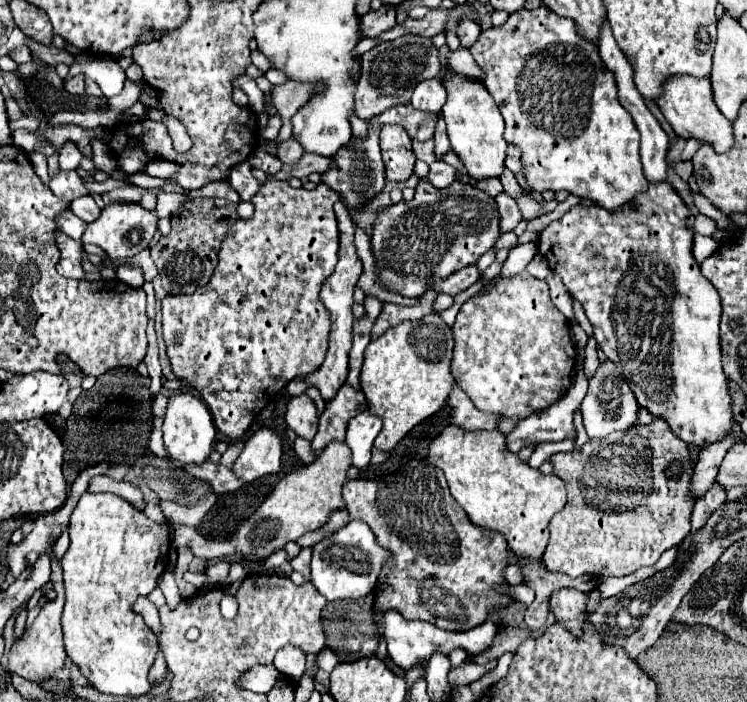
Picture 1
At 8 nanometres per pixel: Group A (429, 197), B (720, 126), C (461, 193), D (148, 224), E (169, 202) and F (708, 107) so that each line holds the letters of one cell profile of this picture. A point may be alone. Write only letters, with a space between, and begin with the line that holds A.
A C
B F
D
E

